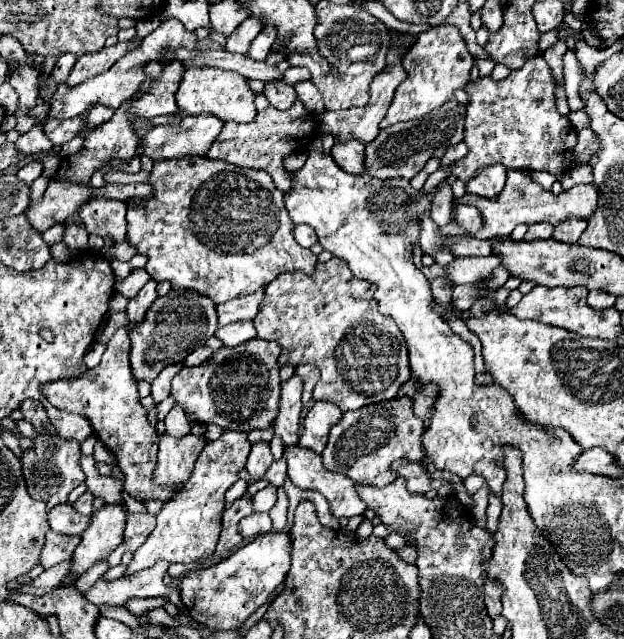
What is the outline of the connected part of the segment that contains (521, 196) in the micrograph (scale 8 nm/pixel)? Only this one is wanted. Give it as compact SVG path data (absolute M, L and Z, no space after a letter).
M510 169L506 187L502 189L502 193L498 197L486 199L486 197L478 197L478 195L464 195L464 197L458 197L456 203L474 205L482 213L482 221L484 221L482 229L472 233L472 237L492 239L492 237L498 237L498 235L510 235L512 229L520 223L530 225L530 223L548 221L552 225L558 225L558 221L564 221L566 217L590 219L590 213L594 213L594 209L598 207L598 191L592 185L576 185L568 191L562 191L560 195L554 195L552 191L544 191L526 173Z

